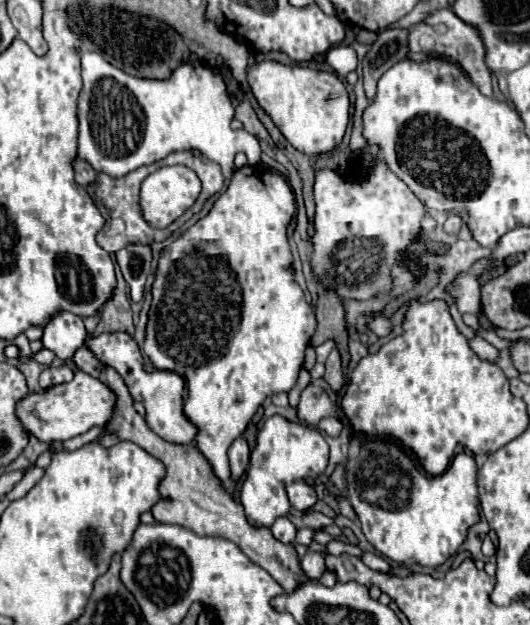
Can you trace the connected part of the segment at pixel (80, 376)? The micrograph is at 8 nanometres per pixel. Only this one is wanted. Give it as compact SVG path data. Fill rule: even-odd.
M78 370L74 374L74 380L68 384L52 386L50 390L38 394L28 394L24 400L20 400L16 414L20 416L20 422L32 436L50 444L56 440L64 442L72 436L84 434L92 426L104 426L112 418L114 404L116 404L116 394L110 390L108 384Z

